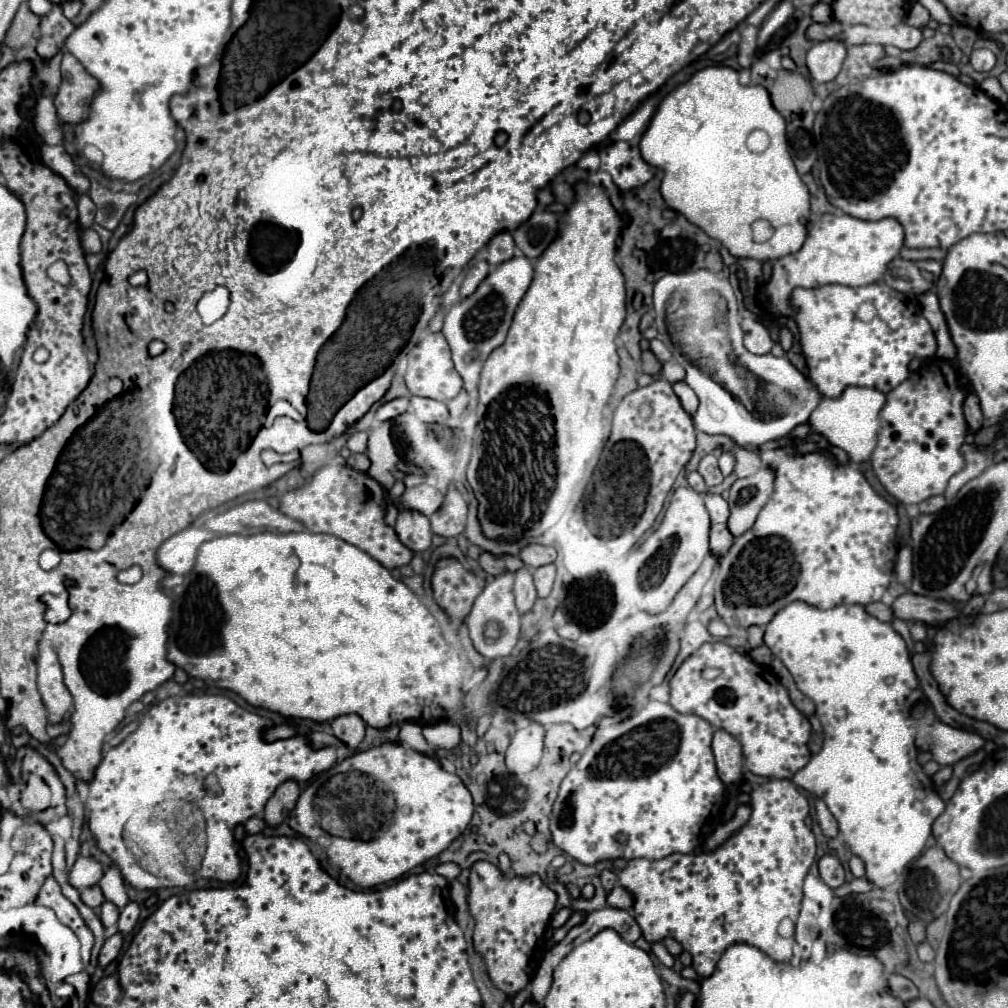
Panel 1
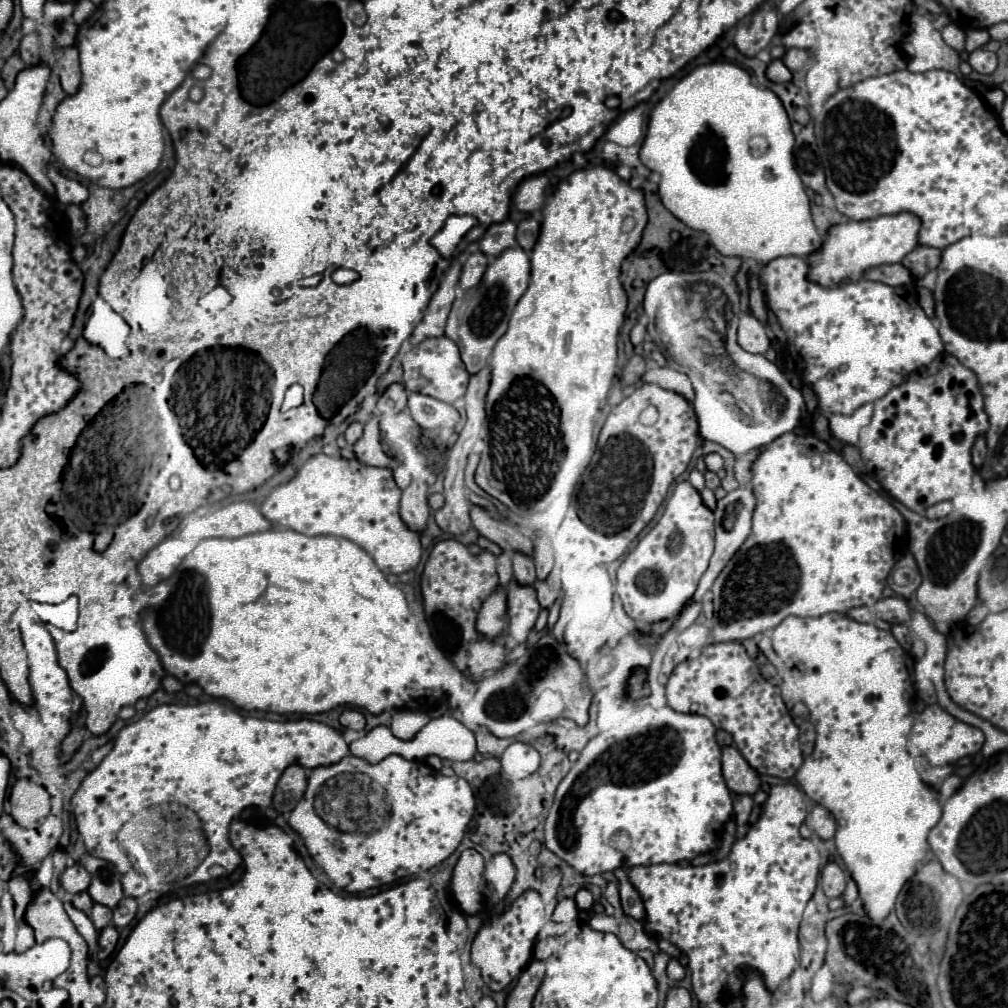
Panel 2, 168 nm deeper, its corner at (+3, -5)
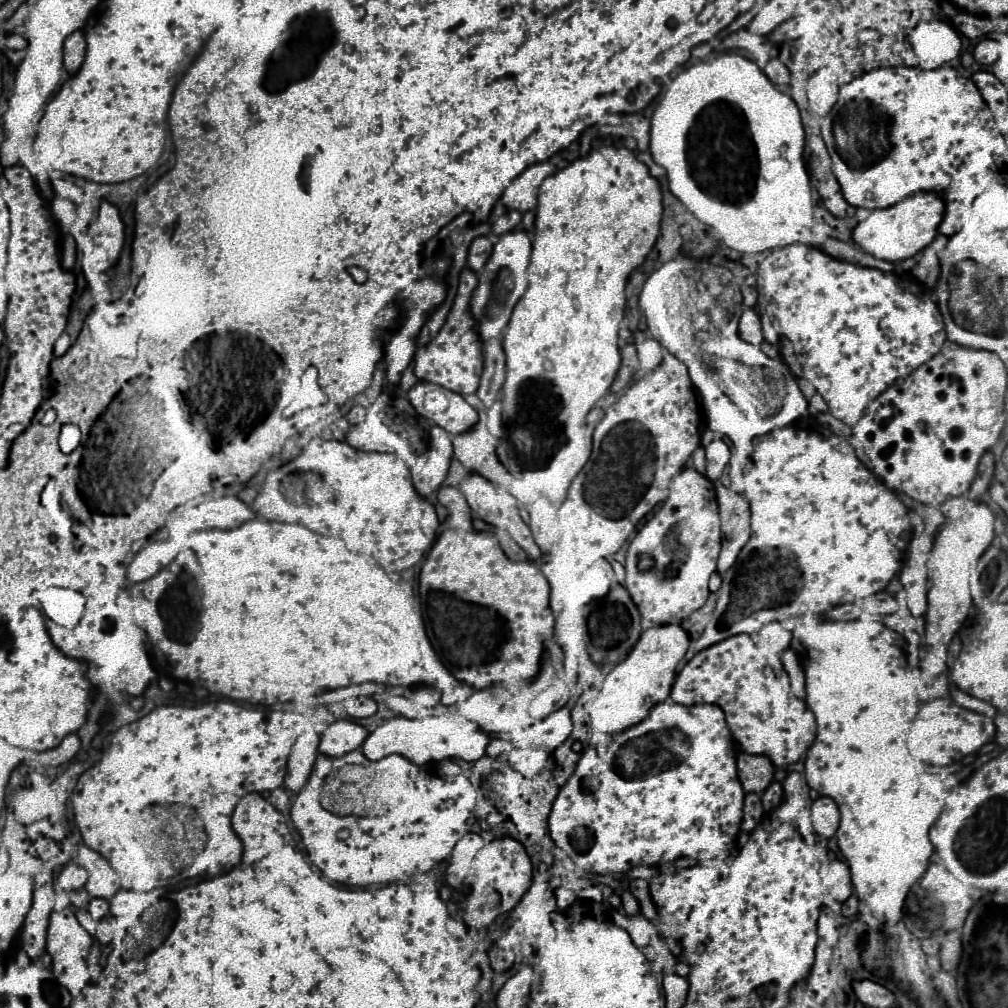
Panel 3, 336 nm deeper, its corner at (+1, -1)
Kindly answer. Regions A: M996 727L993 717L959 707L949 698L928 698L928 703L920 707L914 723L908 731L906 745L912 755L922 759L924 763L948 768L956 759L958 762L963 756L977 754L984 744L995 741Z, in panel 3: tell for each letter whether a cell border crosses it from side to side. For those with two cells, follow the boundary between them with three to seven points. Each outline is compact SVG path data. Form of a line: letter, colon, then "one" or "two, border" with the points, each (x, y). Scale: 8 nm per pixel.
A: one

